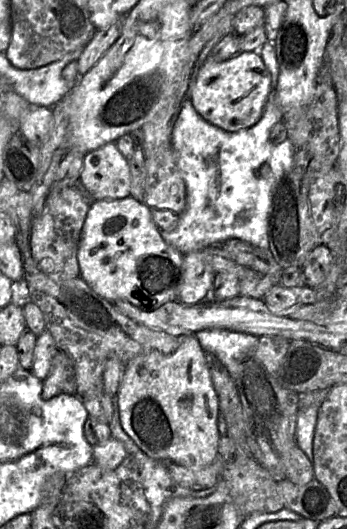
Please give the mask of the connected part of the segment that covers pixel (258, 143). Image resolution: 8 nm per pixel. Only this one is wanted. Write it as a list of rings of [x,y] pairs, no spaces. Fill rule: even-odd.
[[[272,88],[260,119],[253,126],[237,132],[226,132],[210,124],[196,112],[188,96],[183,100],[179,110],[172,116],[171,145],[185,183],[186,207],[179,215],[175,230],[166,232],[159,229],[160,236],[168,245],[183,256],[211,245],[220,245],[229,239],[240,239],[253,246],[269,249],[268,216],[273,190],[293,164],[292,143],[288,139],[279,144],[269,140],[272,126],[280,122],[282,117],[283,112]]]

